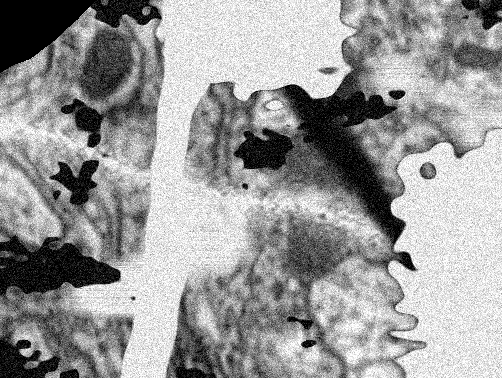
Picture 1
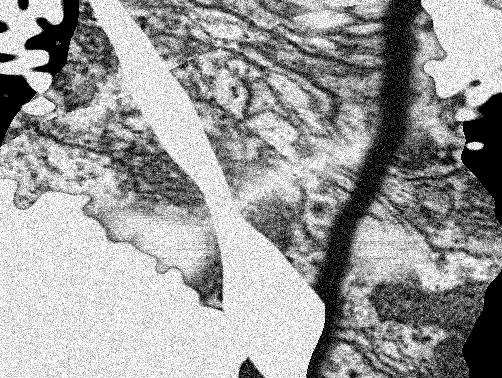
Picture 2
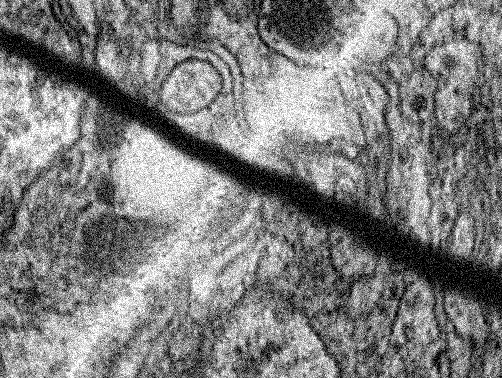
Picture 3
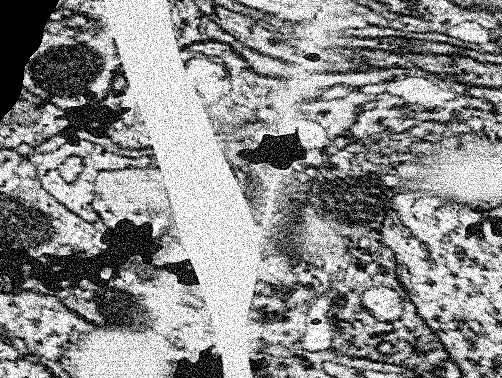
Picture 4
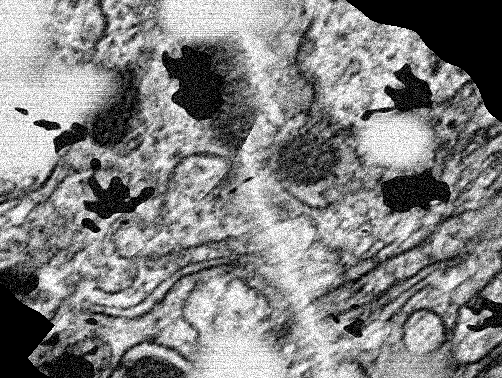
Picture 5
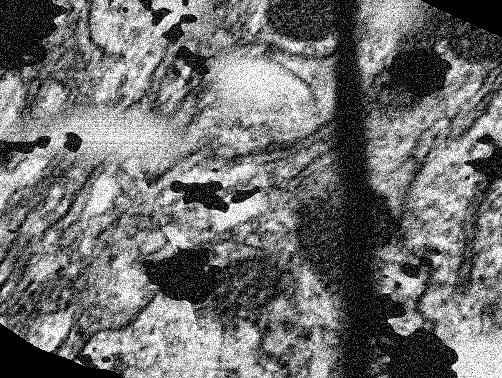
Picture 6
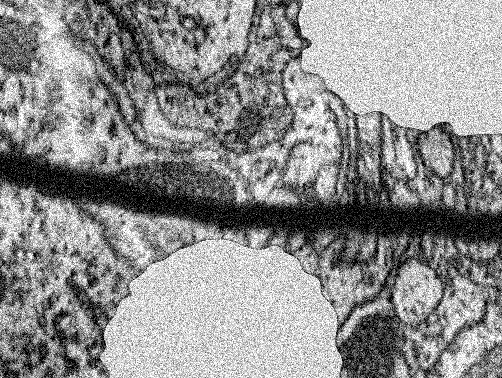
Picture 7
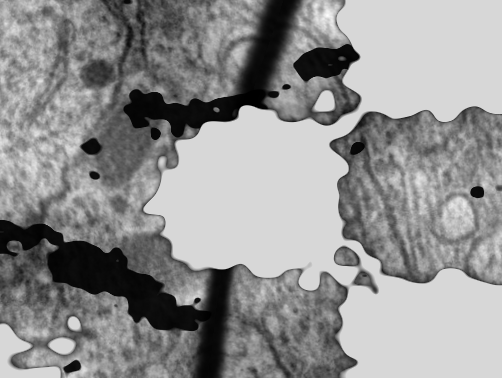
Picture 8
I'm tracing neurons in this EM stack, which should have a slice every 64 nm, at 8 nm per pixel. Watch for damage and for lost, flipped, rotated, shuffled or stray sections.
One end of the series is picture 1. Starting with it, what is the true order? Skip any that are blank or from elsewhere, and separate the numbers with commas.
1, 4, 6, 2, 5, 8, 7, 3

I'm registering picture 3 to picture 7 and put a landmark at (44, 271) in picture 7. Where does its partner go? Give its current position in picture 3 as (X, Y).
(13, 112)

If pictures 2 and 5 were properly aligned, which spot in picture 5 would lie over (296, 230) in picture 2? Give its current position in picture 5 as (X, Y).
(218, 152)

